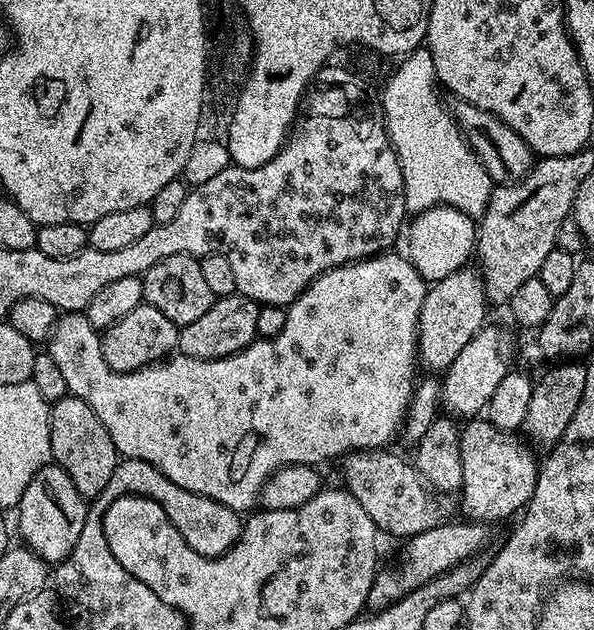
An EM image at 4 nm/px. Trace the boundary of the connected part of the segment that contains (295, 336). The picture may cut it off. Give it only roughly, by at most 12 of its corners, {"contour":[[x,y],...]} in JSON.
{"contour":[[322,273],[236,355],[46,340],[117,456],[237,513],[278,469],[389,446],[429,284]]}

